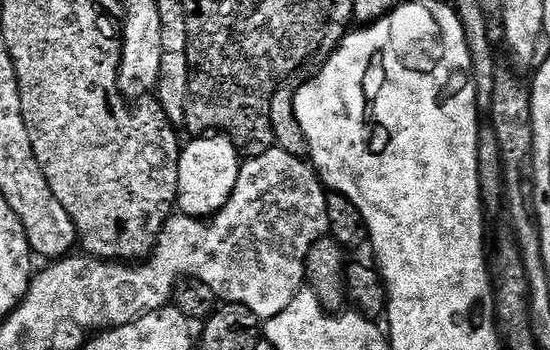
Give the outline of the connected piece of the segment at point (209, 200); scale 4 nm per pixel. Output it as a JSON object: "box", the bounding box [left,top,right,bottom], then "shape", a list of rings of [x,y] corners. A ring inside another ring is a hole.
{"box":[177,135,243,215],"shape":[[[197,135],[181,150],[177,205],[189,215],[212,215],[231,199],[241,174],[243,153],[229,135]]]}

